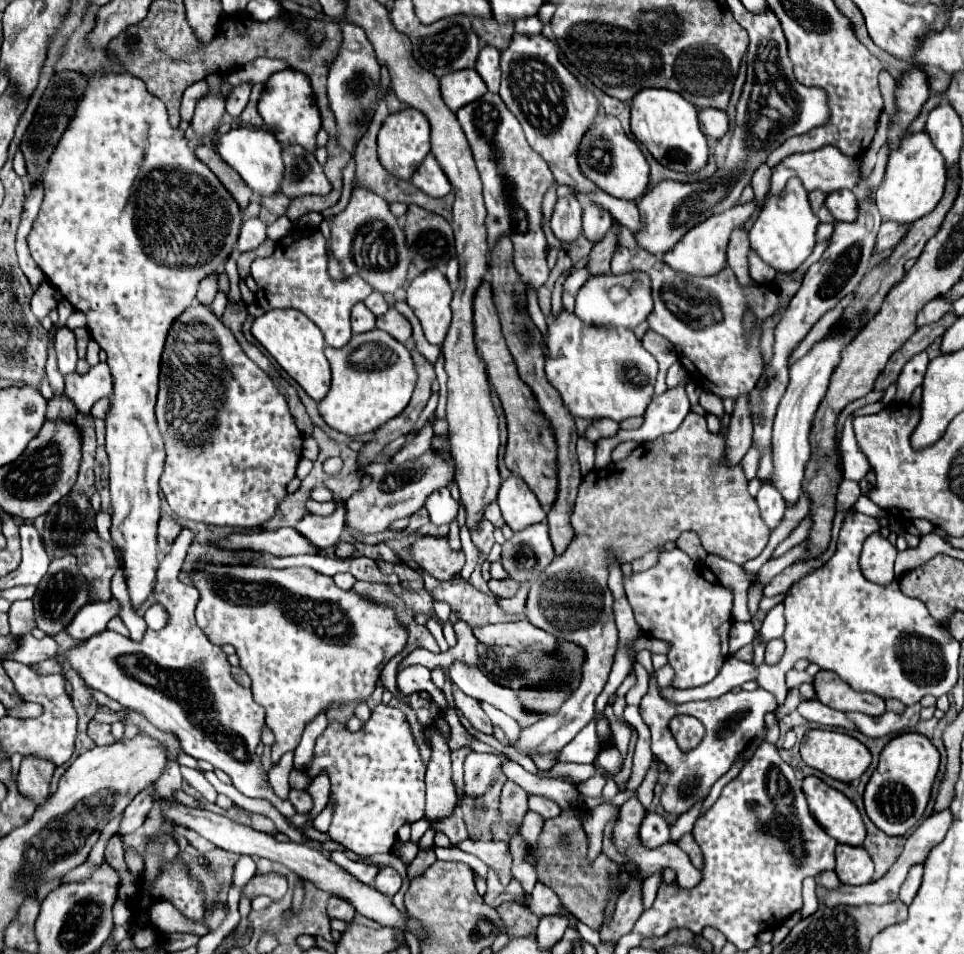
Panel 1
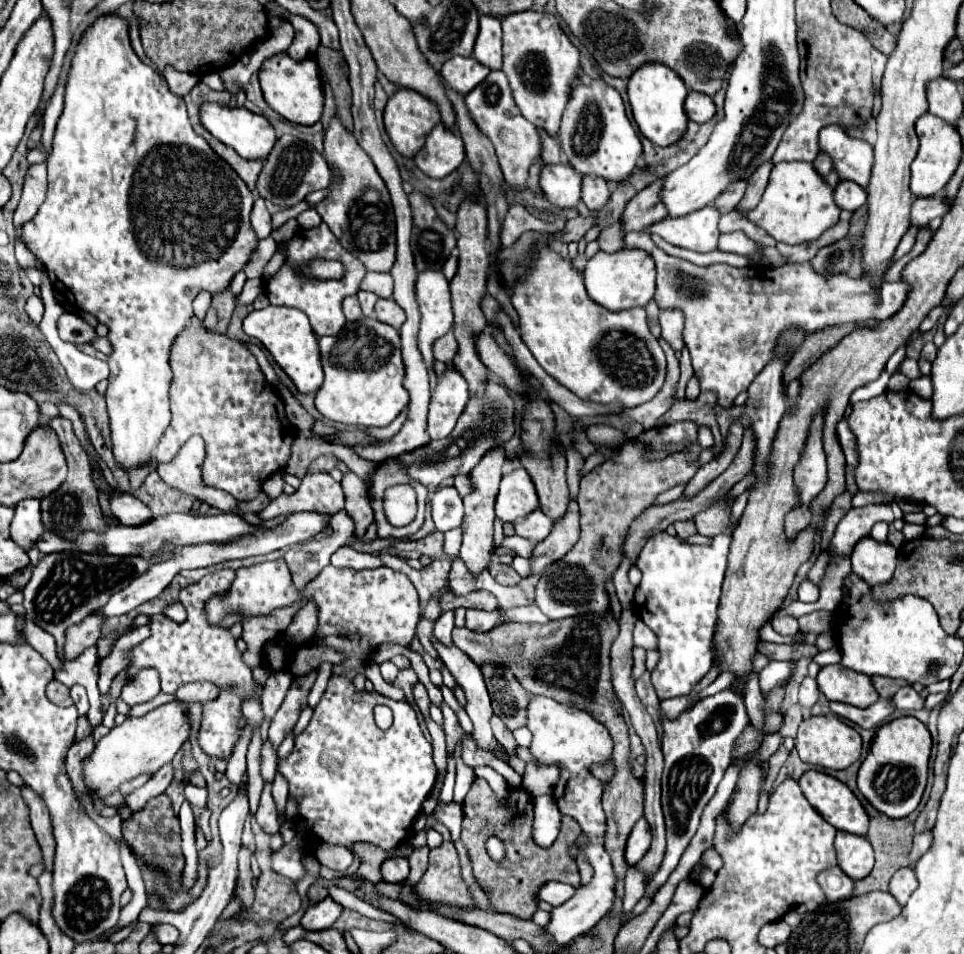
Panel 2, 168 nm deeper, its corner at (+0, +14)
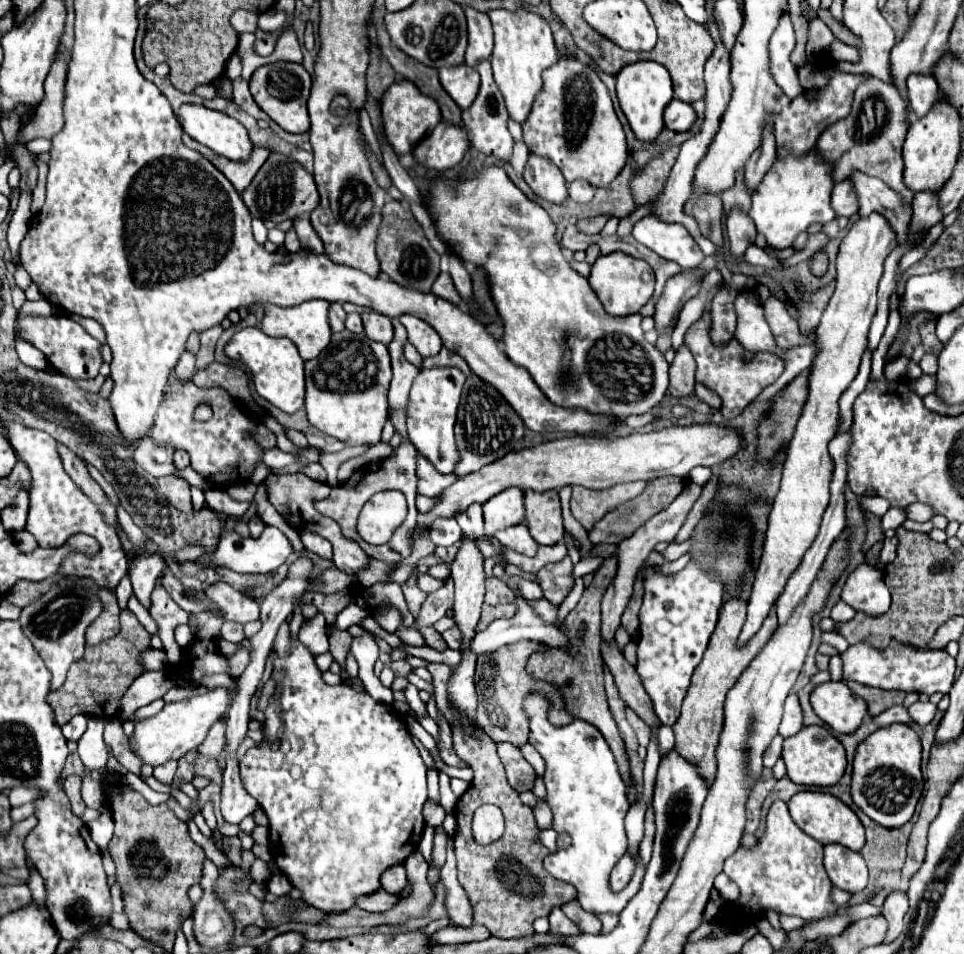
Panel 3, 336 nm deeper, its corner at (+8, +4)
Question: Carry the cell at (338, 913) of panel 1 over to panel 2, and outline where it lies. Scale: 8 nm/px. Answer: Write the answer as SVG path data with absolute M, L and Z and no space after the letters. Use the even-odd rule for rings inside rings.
M326 897L322 901L316 903L316 907L310 907L304 917L302 917L302 925L304 929L326 929L332 927L332 923L340 917L340 913L344 911L344 907L340 903L336 903L332 897Z

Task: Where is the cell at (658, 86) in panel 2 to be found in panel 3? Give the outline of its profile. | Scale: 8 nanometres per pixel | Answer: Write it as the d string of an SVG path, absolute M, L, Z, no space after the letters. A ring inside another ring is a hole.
M654 61L630 63L628 67L622 67L622 71L616 75L616 93L618 93L620 109L624 111L634 135L640 141L654 141L664 129L664 121L662 121L664 107L674 99L668 71Z

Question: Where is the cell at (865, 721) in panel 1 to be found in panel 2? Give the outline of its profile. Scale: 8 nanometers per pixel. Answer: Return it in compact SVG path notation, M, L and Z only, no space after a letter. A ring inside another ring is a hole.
M908 685L908 687L902 687L898 689L898 693L892 697L892 705L896 709L922 709L924 707L924 701L922 697Z

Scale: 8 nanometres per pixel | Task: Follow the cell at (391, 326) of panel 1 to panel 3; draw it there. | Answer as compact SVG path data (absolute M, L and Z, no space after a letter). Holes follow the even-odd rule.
M374 311L362 313L362 323L364 323L364 333L368 339L380 341L384 345L388 345L392 341L392 335L394 335L392 321L386 319L384 315L378 315Z

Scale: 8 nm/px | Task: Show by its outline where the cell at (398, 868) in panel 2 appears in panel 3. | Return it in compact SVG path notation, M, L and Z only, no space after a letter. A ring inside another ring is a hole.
M404 865L388 867L382 873L382 889L386 889L388 893L398 895L404 887L406 887L406 869L404 869Z

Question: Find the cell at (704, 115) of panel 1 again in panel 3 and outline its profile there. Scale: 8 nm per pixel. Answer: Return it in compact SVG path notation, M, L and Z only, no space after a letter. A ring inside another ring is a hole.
M672 99L664 109L664 127L670 131L688 131L696 121L696 113L680 99Z

